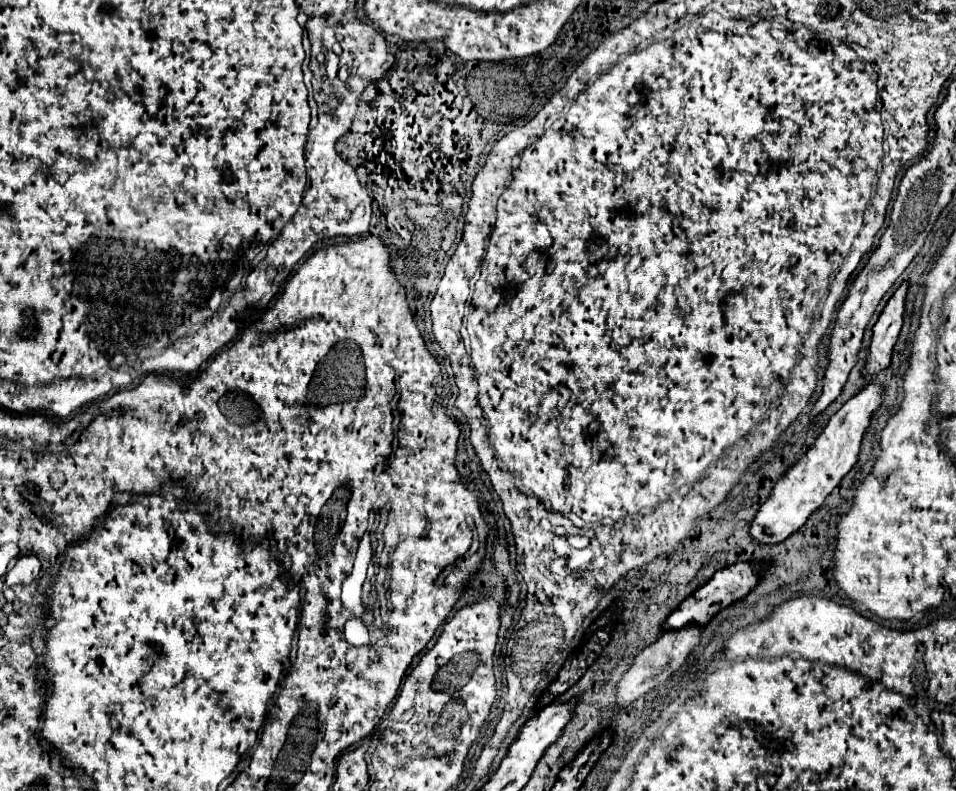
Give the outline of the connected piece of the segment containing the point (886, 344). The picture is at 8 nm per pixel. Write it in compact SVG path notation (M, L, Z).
M902 282L902 286L888 300L884 314L880 314L878 322L874 324L874 334L872 334L872 342L870 342L870 356L868 356L868 364L864 368L866 376L878 374L880 370L888 368L892 362L894 344L896 344L898 334L904 324L908 288L910 288L910 284Z

